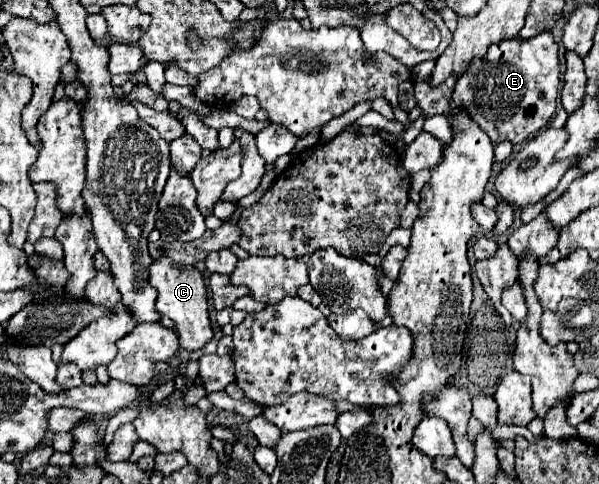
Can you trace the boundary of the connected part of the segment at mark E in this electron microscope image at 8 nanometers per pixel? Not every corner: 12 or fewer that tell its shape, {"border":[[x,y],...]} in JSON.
{"border":[[551,31],[473,59],[451,107],[521,143],[557,107]]}

